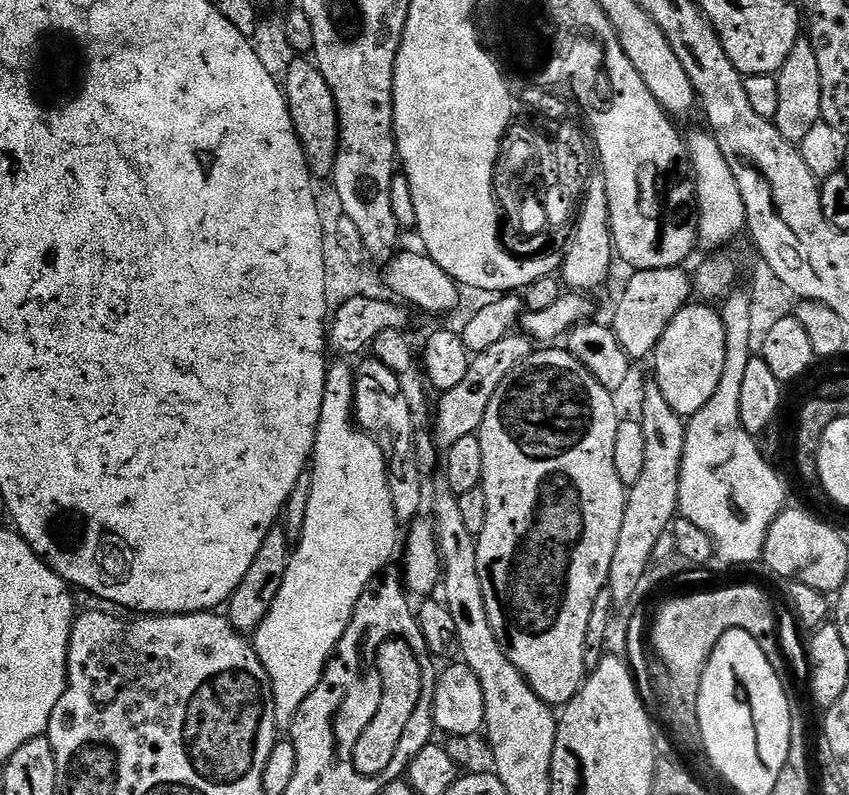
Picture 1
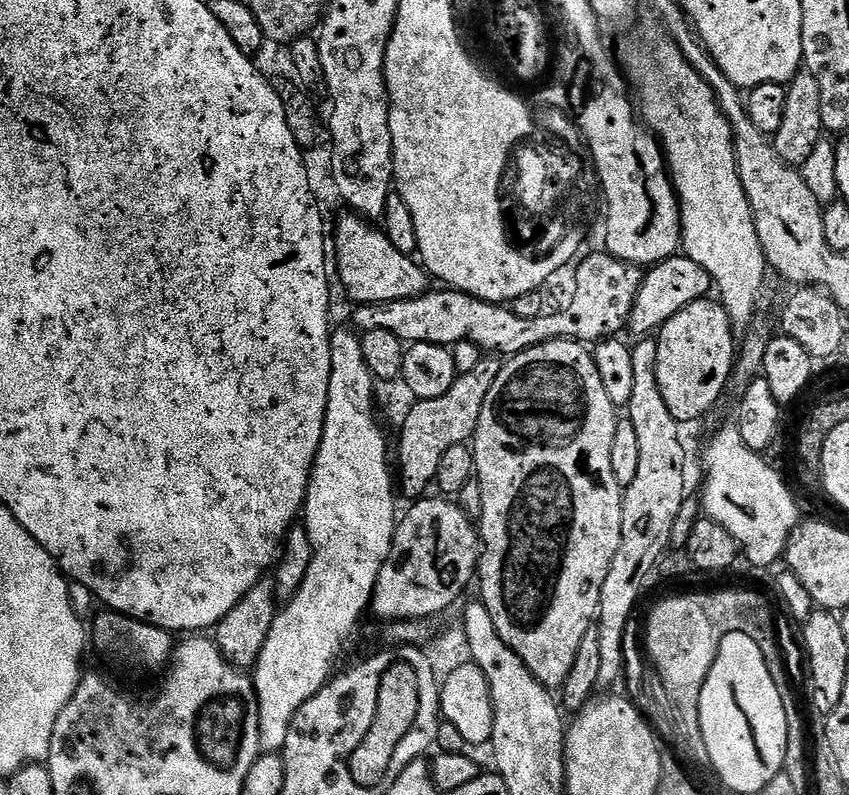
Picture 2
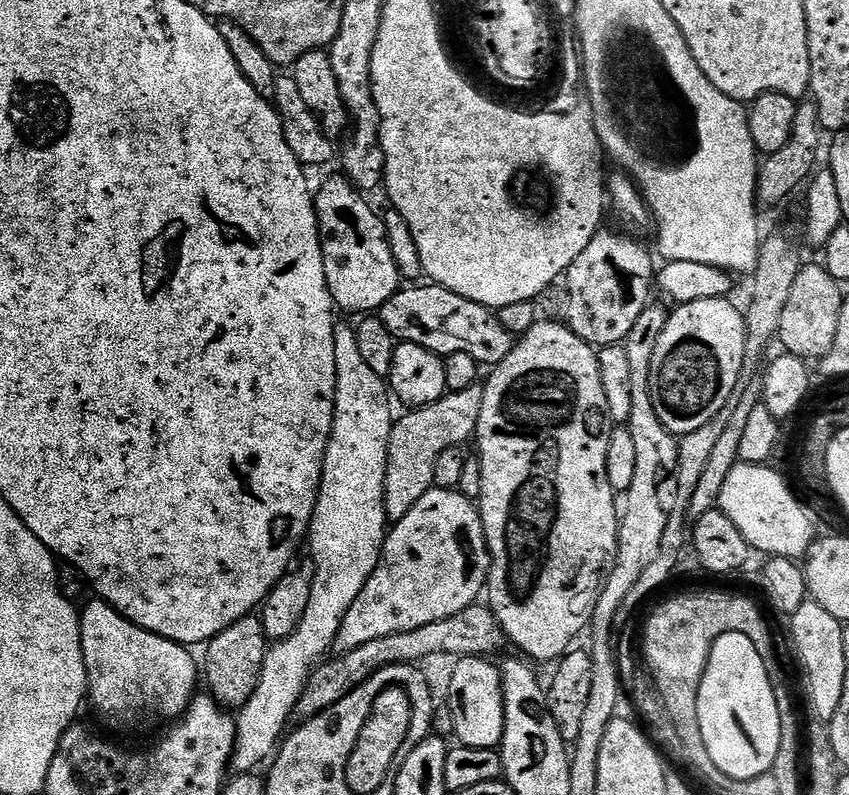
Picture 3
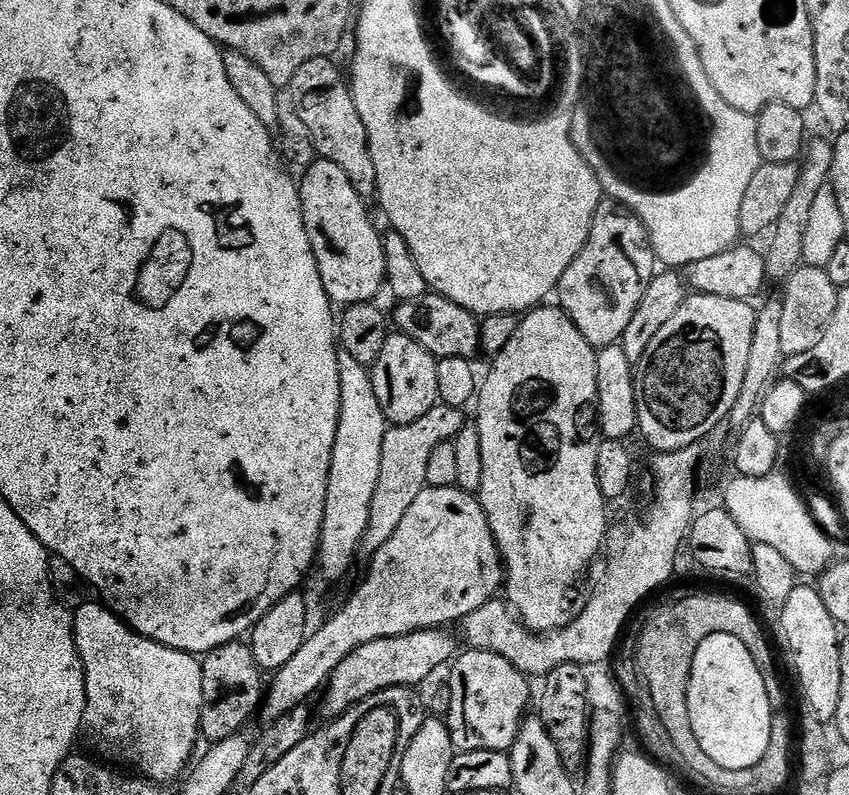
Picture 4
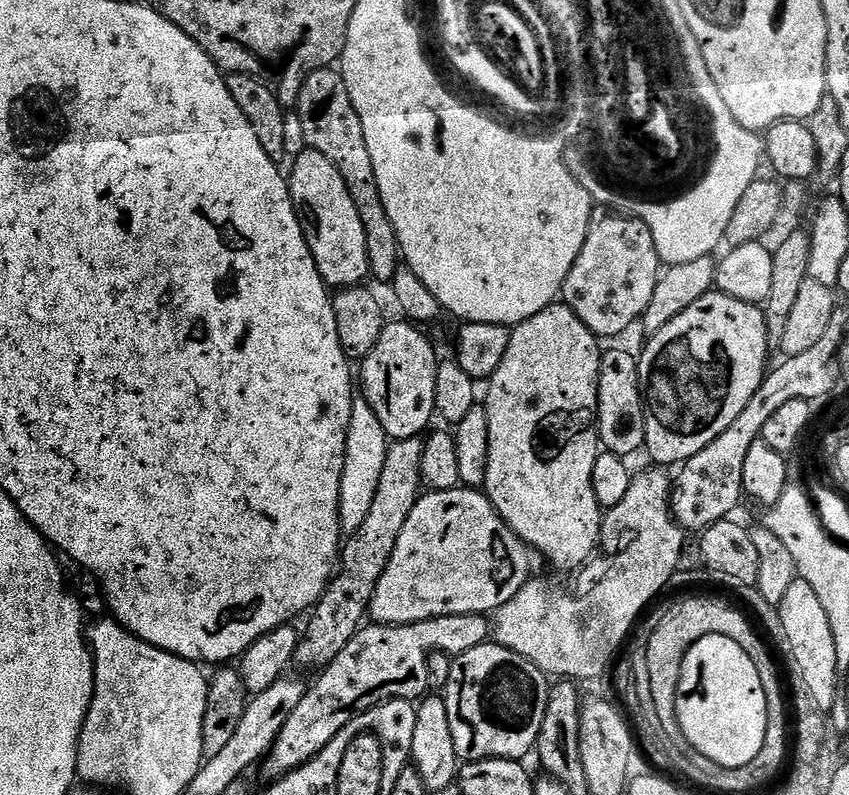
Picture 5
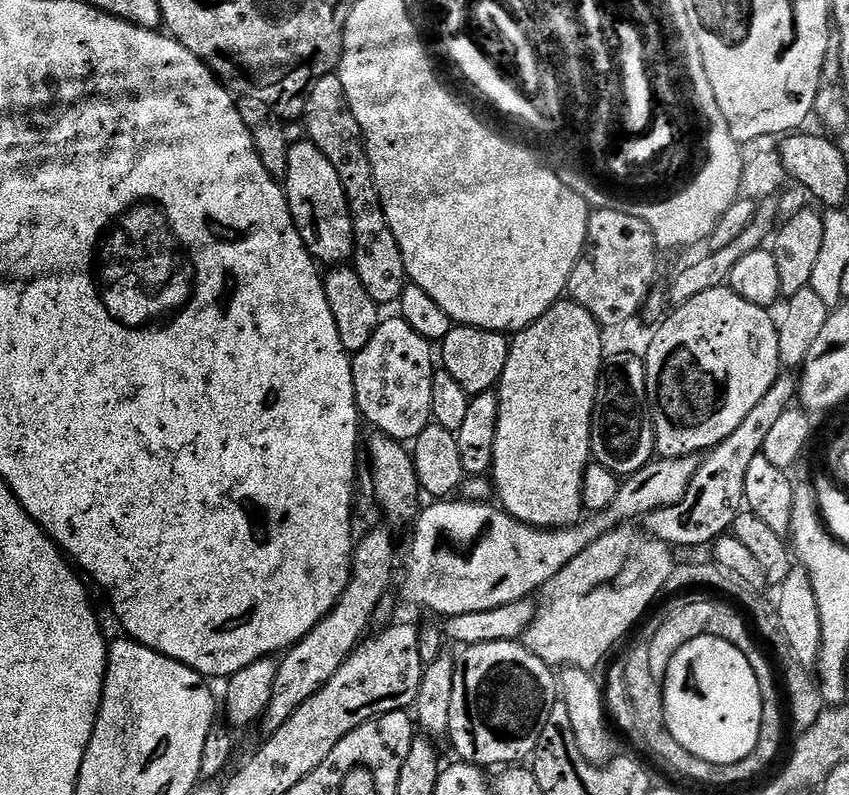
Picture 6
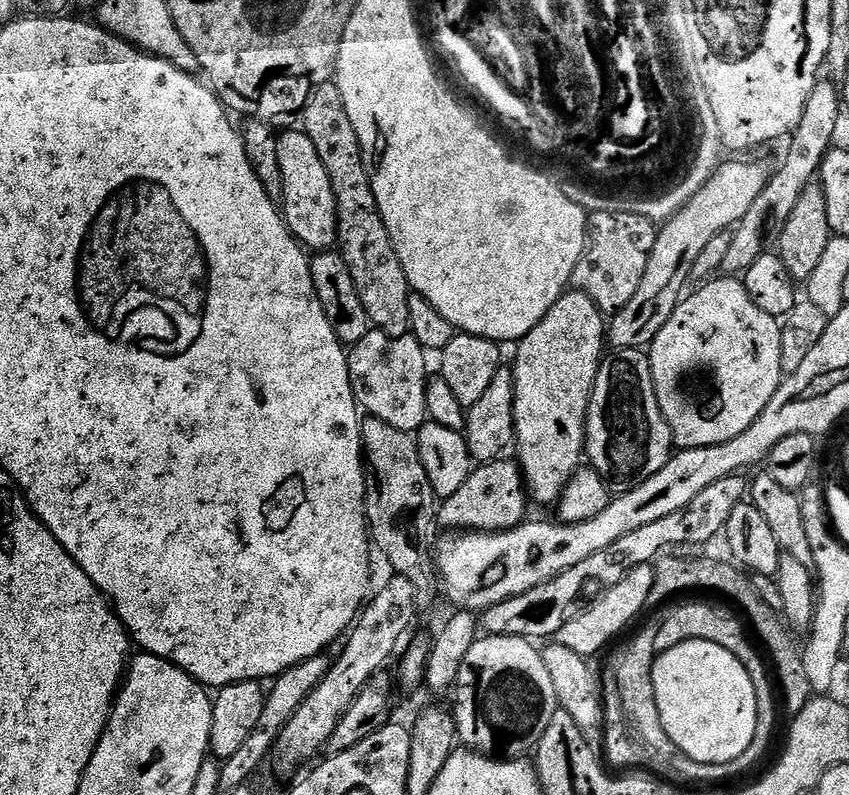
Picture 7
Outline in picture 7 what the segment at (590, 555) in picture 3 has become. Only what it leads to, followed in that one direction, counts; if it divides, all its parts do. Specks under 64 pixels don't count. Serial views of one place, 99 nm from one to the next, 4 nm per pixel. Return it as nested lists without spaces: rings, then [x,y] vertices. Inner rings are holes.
[[[569,290],[554,302],[554,306],[550,306],[546,318],[521,338],[515,348],[516,361],[510,364],[514,378],[514,456],[524,474],[529,497],[535,503],[537,500],[540,504],[555,505],[586,456],[588,407],[606,349],[605,313],[600,312],[586,294]]]

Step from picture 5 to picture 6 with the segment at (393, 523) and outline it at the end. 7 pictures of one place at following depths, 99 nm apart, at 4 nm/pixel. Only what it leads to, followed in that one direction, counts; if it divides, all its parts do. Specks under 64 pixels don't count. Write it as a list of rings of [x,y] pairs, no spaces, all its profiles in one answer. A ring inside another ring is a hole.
[[[372,528],[361,540],[359,537],[355,541],[352,554],[352,581],[346,586],[342,598],[338,598],[334,610],[330,614],[326,614],[326,618],[322,618],[322,622],[318,622],[318,626],[314,626],[314,630],[310,630],[310,634],[306,634],[306,638],[302,638],[294,647],[279,657],[274,678],[274,690],[270,690],[270,706],[266,706],[262,717],[265,733],[277,732],[290,719],[290,714],[294,714],[294,710],[298,710],[298,706],[302,706],[302,702],[314,698],[314,694],[318,694],[318,690],[322,686],[326,686],[326,682],[330,682],[330,678],[334,678],[334,674],[338,674],[338,670],[347,662],[353,650],[365,639],[366,633],[369,631],[369,629],[367,630],[368,623],[373,623],[378,606],[389,595],[388,587],[392,584],[392,571],[395,568],[396,544],[386,529]]]

